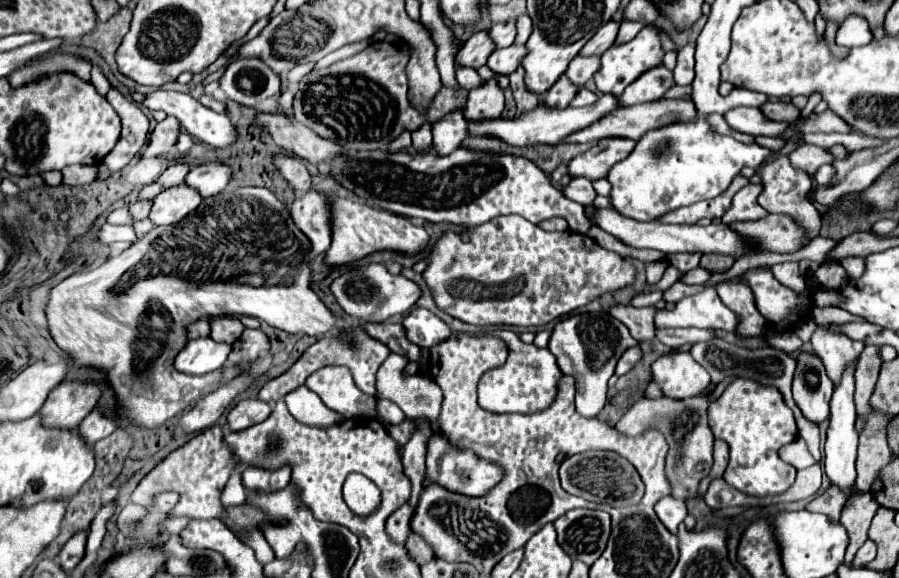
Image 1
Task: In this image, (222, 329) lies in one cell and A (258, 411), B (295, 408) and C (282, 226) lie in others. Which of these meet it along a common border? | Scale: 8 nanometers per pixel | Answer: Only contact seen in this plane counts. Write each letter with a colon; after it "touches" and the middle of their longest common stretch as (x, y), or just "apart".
A: apart
B: apart
C: touches (224, 315)

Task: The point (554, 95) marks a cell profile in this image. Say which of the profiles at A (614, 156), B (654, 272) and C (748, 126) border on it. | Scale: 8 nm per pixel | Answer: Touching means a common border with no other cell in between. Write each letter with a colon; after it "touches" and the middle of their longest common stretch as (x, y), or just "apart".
A: apart
B: apart
C: apart

